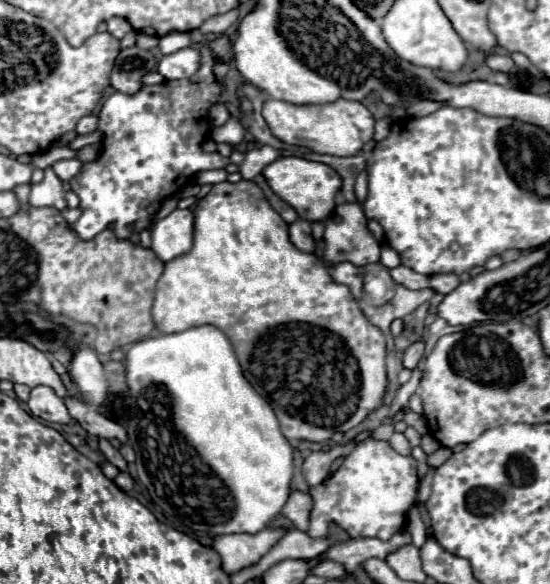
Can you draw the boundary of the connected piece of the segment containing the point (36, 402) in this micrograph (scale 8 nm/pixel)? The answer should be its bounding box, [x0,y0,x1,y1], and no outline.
[27,387,71,423]

